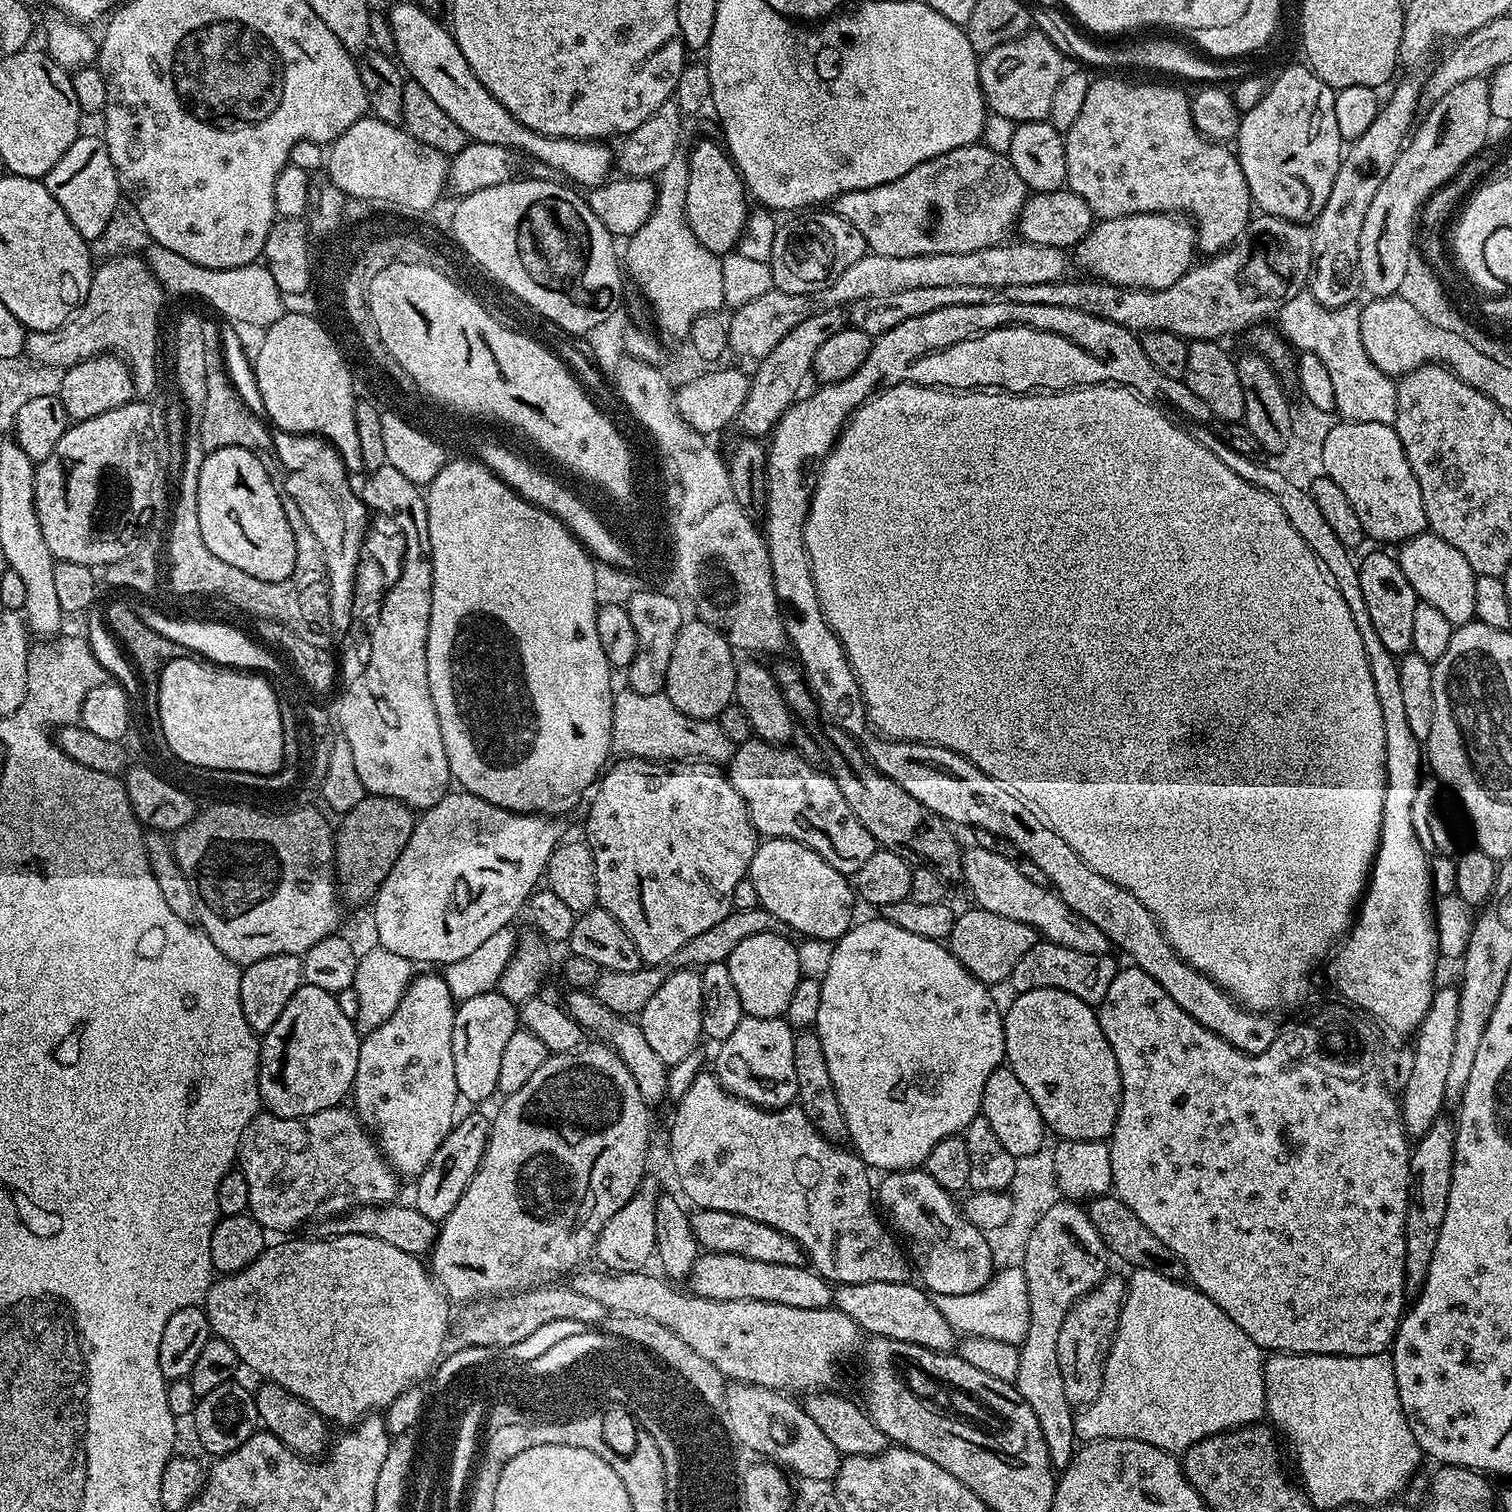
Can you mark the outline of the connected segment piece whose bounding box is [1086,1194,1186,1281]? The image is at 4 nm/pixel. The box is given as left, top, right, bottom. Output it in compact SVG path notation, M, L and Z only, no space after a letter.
M1115 1194L1095 1196L1087 1201L1086 1211L1090 1222L1094 1222L1098 1239L1115 1259L1117 1256L1122 1263L1129 1264L1129 1269L1154 1270L1171 1280L1185 1279L1184 1264L1176 1257L1174 1250L1170 1250L1170 1246L1166 1246L1166 1242L1161 1242L1156 1235L1150 1234L1142 1218L1138 1218L1138 1214L1134 1214L1134 1210L1130 1210L1130 1206L1126 1206L1126 1202L1119 1200Z

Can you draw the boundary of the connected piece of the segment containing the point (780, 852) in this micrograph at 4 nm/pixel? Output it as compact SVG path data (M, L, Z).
M764 838L757 843L756 853L748 867L748 876L754 882L754 890L758 890L760 907L766 909L774 918L780 920L781 925L793 928L804 936L813 936L816 940L829 940L835 942L852 927L852 900L854 901L854 888L849 877L843 872L834 870L822 854L810 850L797 840L778 840Z

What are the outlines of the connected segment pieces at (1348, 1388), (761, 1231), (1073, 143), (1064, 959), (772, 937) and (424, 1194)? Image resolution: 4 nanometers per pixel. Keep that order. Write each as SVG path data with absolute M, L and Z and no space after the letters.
M1272 1352L1264 1361L1264 1406L1267 1419L1281 1433L1284 1431L1296 1447L1300 1476L1304 1479L1302 1487L1313 1509L1340 1508L1343 1504L1375 1506L1391 1501L1395 1492L1407 1486L1422 1461L1420 1447L1398 1398L1391 1355L1309 1356Z
M709 1208L693 1211L690 1219L692 1233L695 1234L697 1245L701 1249L722 1254L738 1254L742 1258L754 1258L758 1262L805 1267L804 1247L794 1238L774 1230L774 1226L754 1222L754 1218L746 1218L742 1214L730 1214L726 1210L710 1210Z
M1104 74L1101 80L1098 78L1092 80L1090 90L1086 94L1086 102L1082 105L1082 114L1078 114L1078 122L1070 126L1070 130L1064 136L1064 145L1066 146L1066 170L1068 171L1067 187L1074 194L1078 194L1090 206L1093 217L1100 220L1109 220L1119 216L1129 216L1130 214L1142 214L1143 212L1171 212L1173 214L1183 214L1190 218L1198 233L1198 248L1204 254L1215 254L1223 252L1225 248L1232 247L1239 240L1244 232L1244 227L1254 212L1252 196L1246 186L1246 178L1242 174L1237 153L1228 149L1229 145L1224 142L1209 142L1206 137L1196 128L1192 121L1192 112L1190 106L1189 93L1186 94L1172 82L1162 82L1166 84L1131 84L1128 80L1119 80L1121 78L1116 74Z
M1038 942L1014 966L1010 977L1013 993L1019 994L1038 990L1039 988L1057 988L1063 992L1082 998L1087 1004L1098 1006L1102 998L1106 998L1106 990L1110 990L1110 982L1114 982L1118 971L1118 963L1112 954L1084 954L1078 950L1066 949L1058 944Z
M763 932L754 934L754 938L745 938L726 963L730 978L734 981L734 990L738 990L738 998L742 998L745 1016L780 1018L787 1013L790 998L794 998L794 990L802 978L802 972L800 956L784 934Z
M472 1110L469 1116L463 1116L453 1123L450 1134L442 1142L442 1146L434 1150L434 1158L430 1158L422 1174L414 1180L416 1184L414 1206L419 1214L435 1222L443 1222L450 1214L450 1210L458 1206L458 1198L462 1198L466 1186L470 1186L470 1178L474 1178L482 1162L482 1154L486 1150L486 1142L492 1129L489 1117L487 1115L484 1117L480 1110Z

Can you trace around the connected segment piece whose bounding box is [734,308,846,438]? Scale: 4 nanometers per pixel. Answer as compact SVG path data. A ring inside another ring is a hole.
M844 308L822 310L806 318L806 322L798 322L798 326L794 326L794 330L790 330L790 334L786 334L786 338L782 338L782 342L778 342L778 346L774 346L774 350L770 350L770 354L766 354L755 365L756 373L751 373L746 402L742 402L742 410L736 415L735 427L740 427L744 431L741 433L752 438L764 438L773 432L786 410L790 410L805 391L804 383L812 376L812 363L814 354L818 354L818 346L822 346L826 338L834 338L834 334L841 332L844 327Z

